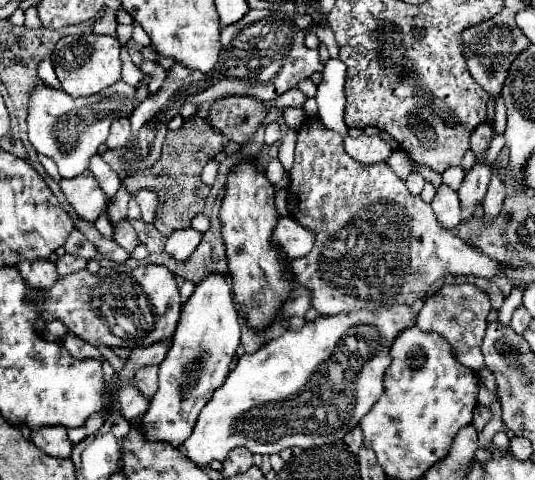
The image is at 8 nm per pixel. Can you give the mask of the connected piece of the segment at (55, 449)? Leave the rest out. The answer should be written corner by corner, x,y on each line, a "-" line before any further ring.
55,426
55,428
49,428
49,430
39,430
37,434
31,434
31,436
33,436
33,444
39,446
49,456
69,458
73,444
67,438
67,430
65,428

